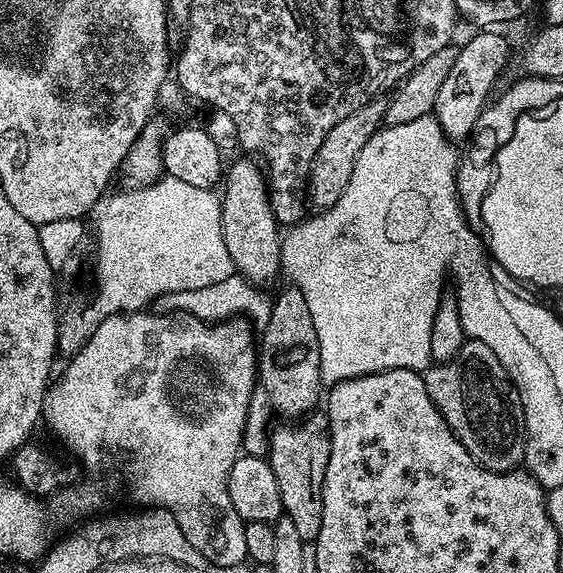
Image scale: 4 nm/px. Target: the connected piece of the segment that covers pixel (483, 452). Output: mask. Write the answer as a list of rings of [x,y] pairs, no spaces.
[[[465,340],[448,361],[429,364],[422,376],[426,391],[478,464],[499,473],[515,470],[524,455],[524,408],[508,372],[486,343]]]

